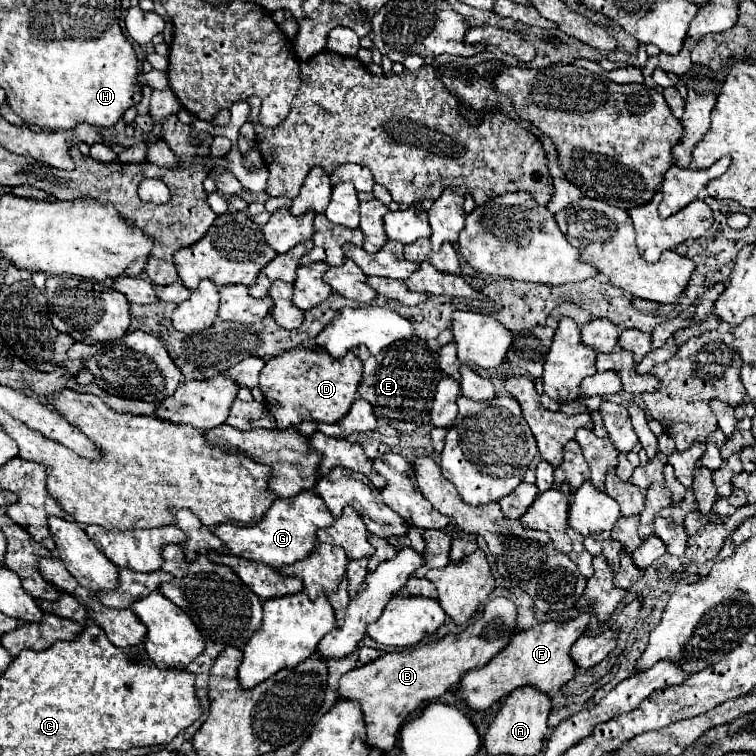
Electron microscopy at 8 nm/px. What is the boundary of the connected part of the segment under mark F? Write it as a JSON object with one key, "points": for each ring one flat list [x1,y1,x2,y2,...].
{"points":[[582,612,568,622,542,622,530,630,518,632,508,648,496,654,484,668,470,670,462,676,458,696,466,700,470,708,486,710,492,706,492,702,506,698,514,688,520,686,534,686,548,694,558,692,576,676,578,666,570,658,570,648,588,630,588,622,590,614]]}

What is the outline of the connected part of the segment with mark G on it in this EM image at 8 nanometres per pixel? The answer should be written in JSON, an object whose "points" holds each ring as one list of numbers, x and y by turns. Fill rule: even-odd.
{"points":[[312,490,300,492,292,498,276,498,262,520,258,520,254,526,236,526,236,524,220,524,214,526,212,532,236,554,254,562,268,564,272,568,280,568,292,562,298,562,306,558,312,548,316,546,316,530,332,526,334,518,326,504,320,500,318,494]]}

